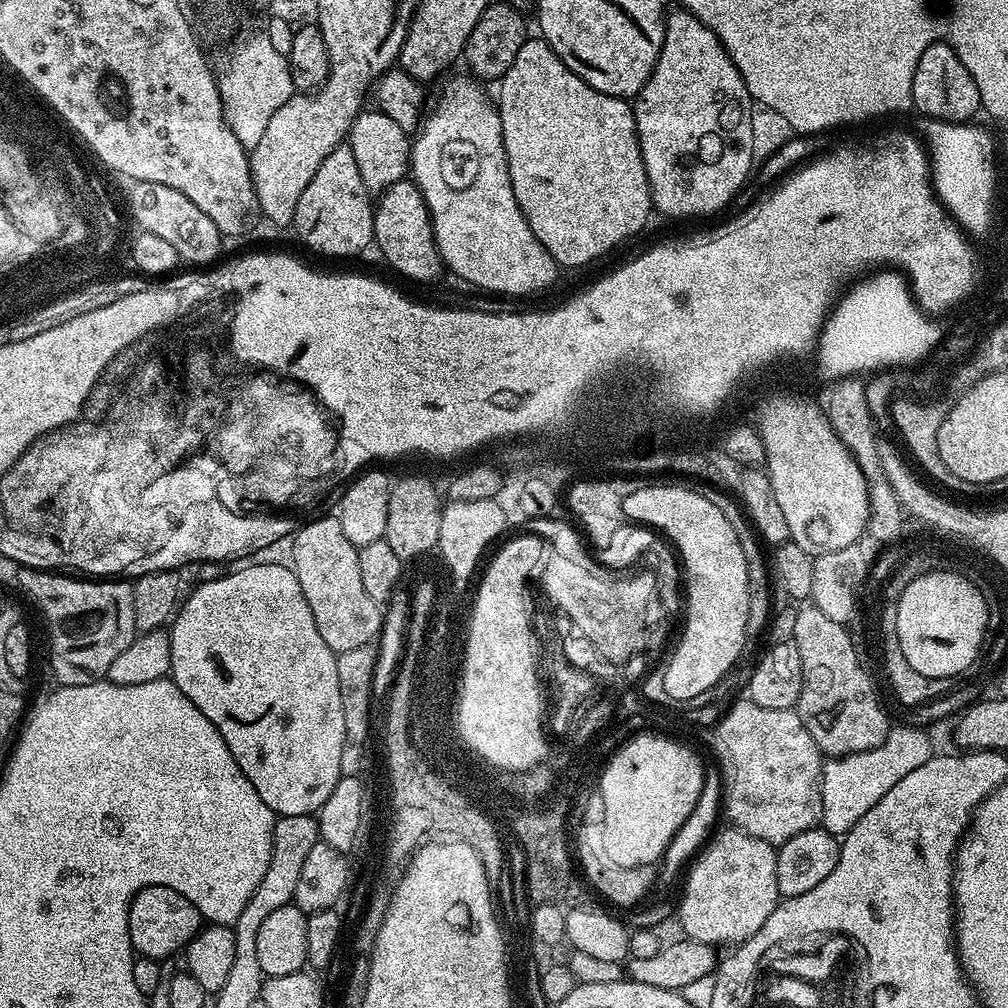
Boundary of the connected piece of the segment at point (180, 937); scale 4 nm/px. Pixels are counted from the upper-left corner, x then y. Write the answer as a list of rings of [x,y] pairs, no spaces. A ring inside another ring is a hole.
[[[150,886],[141,890],[132,900],[128,915],[130,942],[133,953],[141,957],[157,962],[175,957],[188,947],[190,941],[200,933],[201,927],[200,911],[186,898],[182,898],[178,890],[170,890],[166,886]]]

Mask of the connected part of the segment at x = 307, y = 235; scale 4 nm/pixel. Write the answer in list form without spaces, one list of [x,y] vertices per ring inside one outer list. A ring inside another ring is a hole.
[[[346,142],[342,143],[322,160],[310,185],[302,192],[302,197],[295,206],[292,230],[295,230],[299,240],[316,254],[330,258],[357,257],[362,248],[375,239],[375,211],[371,199],[368,199],[370,193],[362,182],[354,152]]]

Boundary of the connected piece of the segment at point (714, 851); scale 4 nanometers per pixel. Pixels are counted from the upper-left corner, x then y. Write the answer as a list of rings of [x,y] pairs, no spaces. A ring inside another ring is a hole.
[[[735,826],[719,832],[696,853],[683,877],[680,928],[687,939],[703,944],[739,946],[774,914],[782,899],[775,874],[777,849]]]

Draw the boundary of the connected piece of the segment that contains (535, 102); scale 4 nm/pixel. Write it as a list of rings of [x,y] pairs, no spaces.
[[[529,38],[524,41],[522,50],[518,50],[518,58],[514,58],[510,70],[506,70],[506,74],[500,77],[498,87],[500,87],[498,107],[502,122],[502,142],[506,152],[514,198],[518,200],[518,206],[522,210],[530,230],[534,230],[538,242],[542,242],[542,246],[546,246],[546,250],[556,260],[557,265],[564,267],[565,264],[568,268],[580,268],[583,264],[588,264],[591,260],[606,255],[611,248],[618,247],[623,240],[630,239],[635,232],[643,230],[648,215],[653,215],[654,205],[648,185],[646,166],[642,162],[642,150],[636,133],[636,119],[632,113],[633,105],[627,99],[619,96],[607,96],[594,90],[594,86],[590,86],[585,80],[578,78],[578,74],[574,74],[561,62],[556,51],[543,38]]]

